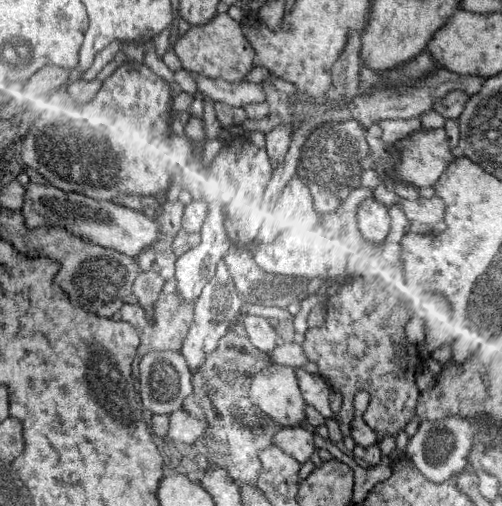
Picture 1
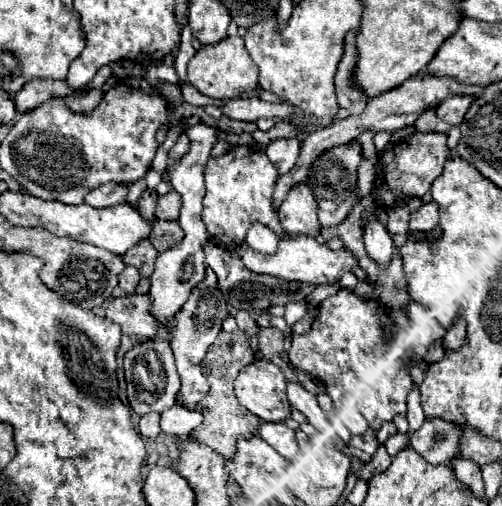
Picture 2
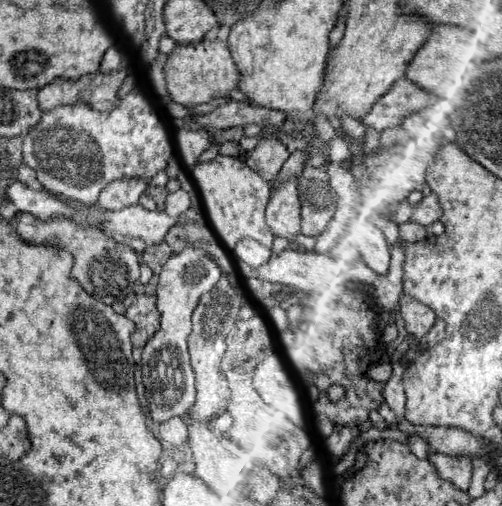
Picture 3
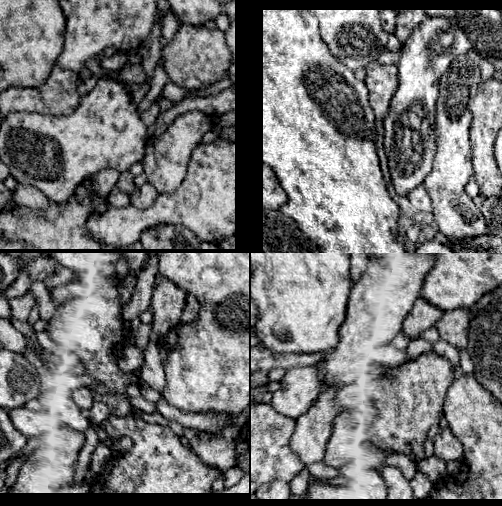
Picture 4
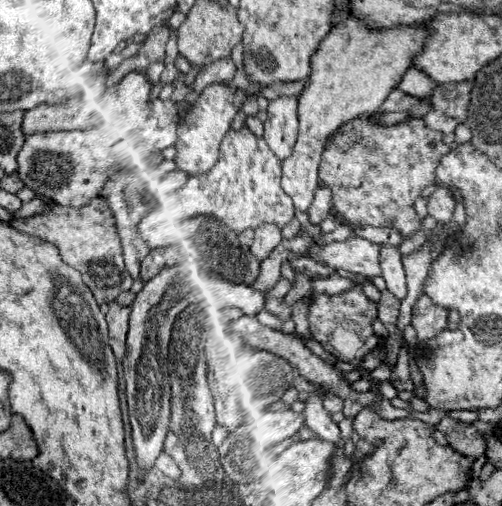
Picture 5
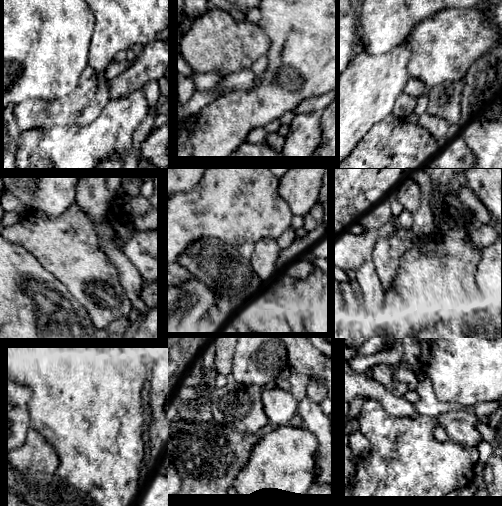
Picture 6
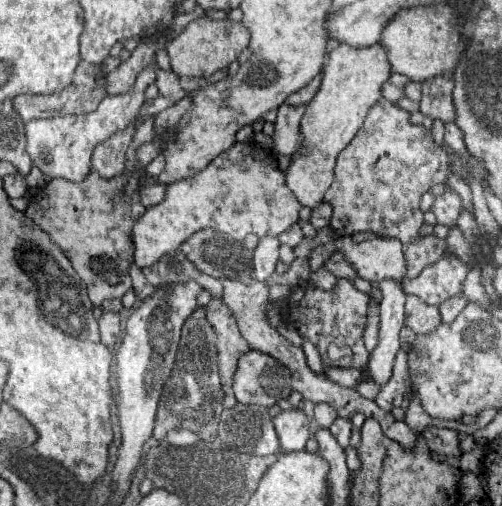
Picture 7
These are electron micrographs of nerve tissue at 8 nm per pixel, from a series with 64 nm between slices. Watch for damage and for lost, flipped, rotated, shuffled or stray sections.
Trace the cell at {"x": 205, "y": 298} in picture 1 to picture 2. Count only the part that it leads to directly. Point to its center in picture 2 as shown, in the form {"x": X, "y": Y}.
{"x": 200, "y": 320}

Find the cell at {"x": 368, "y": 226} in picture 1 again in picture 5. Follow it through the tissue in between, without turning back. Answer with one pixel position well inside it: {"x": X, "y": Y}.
{"x": 394, "y": 274}

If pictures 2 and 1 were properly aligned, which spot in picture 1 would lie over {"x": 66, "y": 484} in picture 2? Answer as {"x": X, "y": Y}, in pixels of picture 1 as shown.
{"x": 76, "y": 478}

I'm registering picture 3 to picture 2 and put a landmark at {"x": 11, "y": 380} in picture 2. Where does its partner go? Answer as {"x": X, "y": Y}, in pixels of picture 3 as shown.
{"x": 30, "y": 377}

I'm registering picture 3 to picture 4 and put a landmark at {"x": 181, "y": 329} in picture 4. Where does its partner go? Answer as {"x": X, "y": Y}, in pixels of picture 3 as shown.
{"x": 426, "y": 346}

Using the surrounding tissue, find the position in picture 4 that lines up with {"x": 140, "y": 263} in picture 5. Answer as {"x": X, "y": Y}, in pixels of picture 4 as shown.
{"x": 395, "y": 27}

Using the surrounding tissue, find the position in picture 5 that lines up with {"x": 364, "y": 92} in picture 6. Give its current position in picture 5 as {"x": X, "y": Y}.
{"x": 344, "y": 74}

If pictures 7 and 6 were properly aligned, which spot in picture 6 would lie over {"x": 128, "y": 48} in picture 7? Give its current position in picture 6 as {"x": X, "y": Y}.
{"x": 131, "y": 51}

